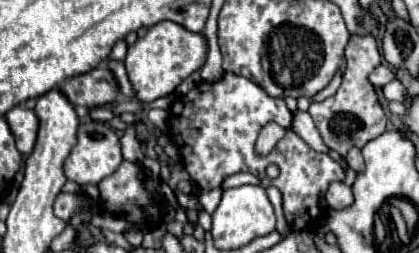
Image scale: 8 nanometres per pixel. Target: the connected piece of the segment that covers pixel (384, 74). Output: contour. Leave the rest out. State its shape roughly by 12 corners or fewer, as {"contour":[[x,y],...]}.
{"contour":[[377,66],[369,74],[375,88],[385,86],[395,78],[387,66]]}

